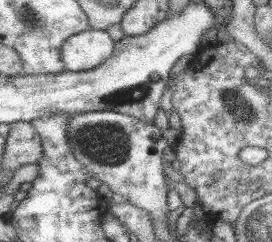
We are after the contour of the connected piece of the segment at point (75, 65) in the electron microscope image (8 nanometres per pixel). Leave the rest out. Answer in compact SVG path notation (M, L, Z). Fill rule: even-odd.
M90 29L69 37L62 55L70 71L86 71L101 66L117 50L117 41L105 30Z

